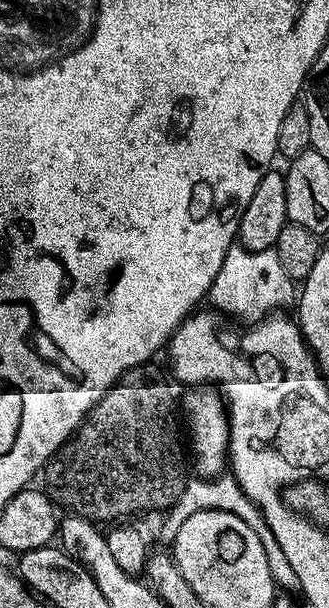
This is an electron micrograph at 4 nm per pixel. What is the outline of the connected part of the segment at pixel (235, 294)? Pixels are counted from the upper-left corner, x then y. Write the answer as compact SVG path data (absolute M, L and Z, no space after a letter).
M241 244L231 245L224 263L220 263L220 275L212 283L208 301L217 312L227 318L239 317L245 323L257 323L264 317L277 314L285 305L293 306L296 301L296 285L284 271L274 249L248 251Z

